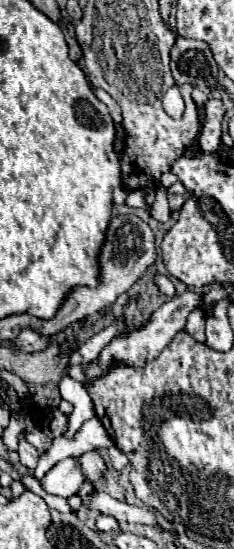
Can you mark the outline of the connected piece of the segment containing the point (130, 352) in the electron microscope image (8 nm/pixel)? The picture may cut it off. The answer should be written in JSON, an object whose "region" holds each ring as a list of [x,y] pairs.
{"region":[[[184,292],[182,296],[176,296],[176,298],[172,298],[170,302],[162,304],[162,306],[148,318],[148,322],[146,322],[142,328],[132,330],[132,332],[124,332],[124,334],[120,334],[118,338],[114,338],[114,340],[100,352],[100,356],[96,358],[96,362],[88,366],[88,376],[92,376],[92,378],[100,376],[100,374],[102,374],[110,364],[114,364],[114,362],[118,362],[118,364],[130,364],[130,366],[144,366],[146,362],[154,360],[154,358],[172,342],[174,334],[180,332],[180,330],[186,326],[186,318],[188,318],[188,314],[190,314],[194,308],[206,310],[206,306],[200,304],[200,294],[196,294],[196,292]]]}

